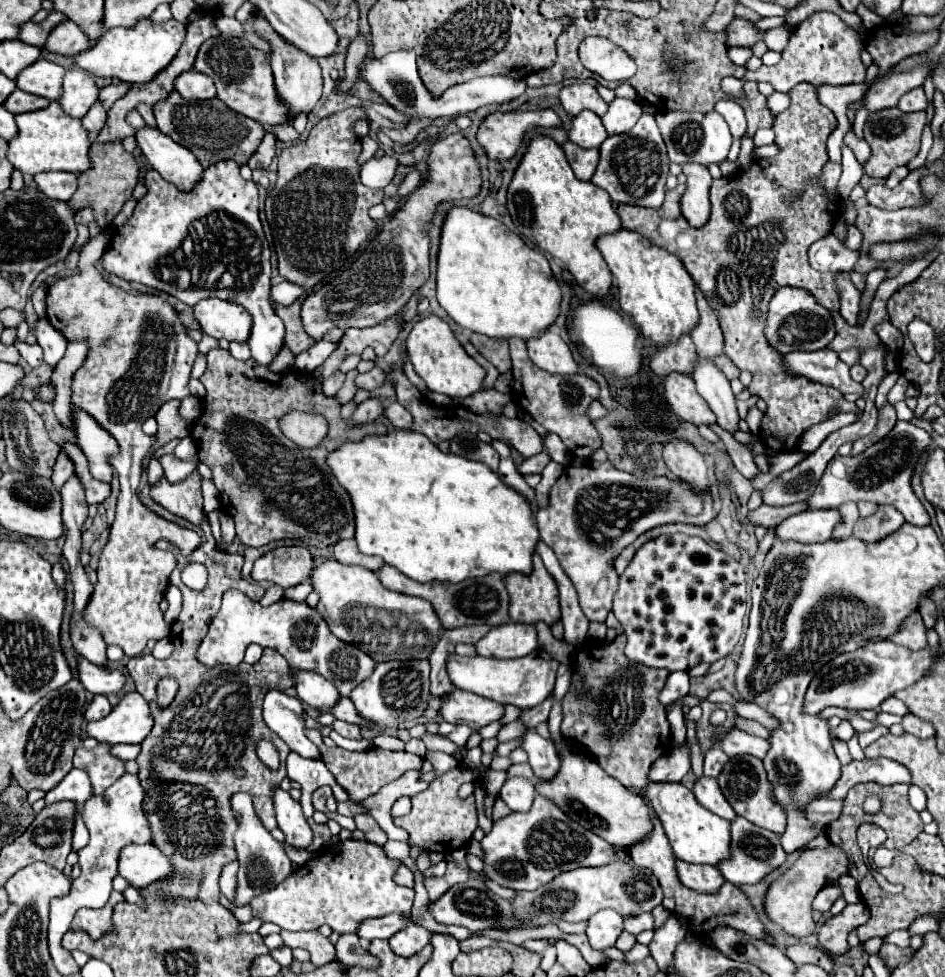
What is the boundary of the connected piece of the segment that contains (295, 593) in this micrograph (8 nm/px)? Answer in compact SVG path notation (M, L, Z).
M307 580L307 582L303 582L301 586L297 584L297 586L293 586L293 588L287 588L285 590L285 596L287 598L291 598L291 600L305 600L309 594L311 594L311 590L313 590L313 586L311 586L311 582Z

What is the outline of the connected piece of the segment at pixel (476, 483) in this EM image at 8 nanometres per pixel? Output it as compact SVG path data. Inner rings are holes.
M397 430L385 436L367 436L361 442L347 442L343 444L339 450L331 452L327 458L329 468L333 470L335 478L339 480L339 484L349 492L351 500L353 500L353 510L355 510L355 540L357 546L363 554L371 554L371 556L381 556L387 564L395 566L399 572L403 572L405 576L417 580L417 582L449 582L449 584L459 584L459 580L465 578L479 578L479 576L487 576L491 572L499 572L499 574L531 574L533 570L533 554L535 554L535 546L539 542L539 526L537 520L531 512L531 504L525 496L521 496L519 492L515 492L511 486L503 486L503 480L499 480L499 476L495 472L491 472L491 468L487 468L485 464L473 462L473 460L463 460L461 456L455 456L451 452L441 452L435 444L431 444L423 434L417 432L409 432L409 430Z

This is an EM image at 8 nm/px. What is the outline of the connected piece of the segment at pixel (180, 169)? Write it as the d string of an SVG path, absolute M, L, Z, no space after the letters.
M141 128L135 132L137 144L143 150L149 164L173 186L183 192L191 192L203 176L203 166L199 160L183 146L169 140L157 128Z

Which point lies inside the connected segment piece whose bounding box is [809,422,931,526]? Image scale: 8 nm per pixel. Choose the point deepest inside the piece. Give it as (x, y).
(881, 474)

